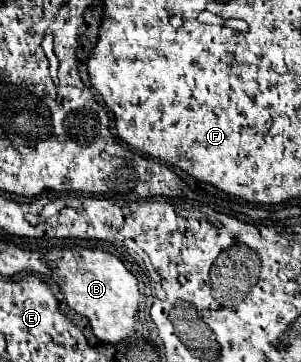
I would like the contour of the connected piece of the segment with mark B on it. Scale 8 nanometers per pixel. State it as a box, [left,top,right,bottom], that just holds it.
[49,248,139,344]

